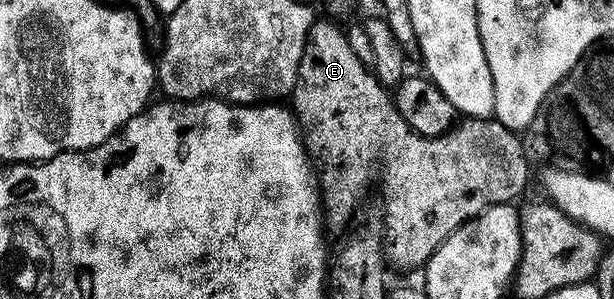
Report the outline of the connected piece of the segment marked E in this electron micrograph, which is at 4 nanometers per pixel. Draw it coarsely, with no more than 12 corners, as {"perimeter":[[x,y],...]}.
{"perimeter":[[319,17],[289,99],[328,224],[379,174],[386,258],[422,268],[516,202],[524,140],[494,117],[401,117]]}

